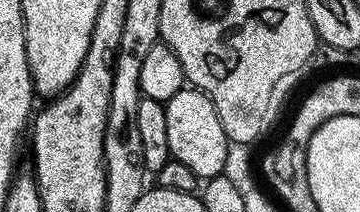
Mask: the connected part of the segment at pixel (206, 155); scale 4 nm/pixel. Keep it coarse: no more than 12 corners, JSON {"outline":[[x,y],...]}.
{"outline":[[210,96],[164,103],[169,155],[197,179],[223,174],[229,141]]}

